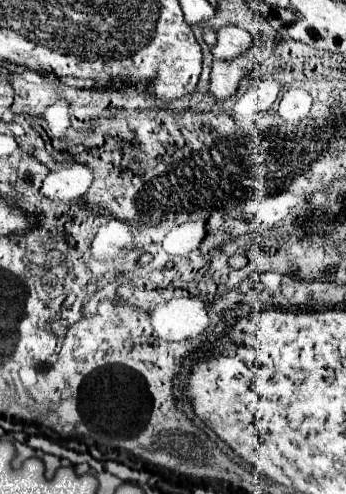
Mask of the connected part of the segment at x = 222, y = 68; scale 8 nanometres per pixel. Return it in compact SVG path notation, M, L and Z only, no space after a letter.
M263 39L255 43L247 55L241 55L235 61L215 61L209 77L209 95L217 103L235 95L241 79L253 71L257 61L265 61L271 55L271 51L273 51L273 43L269 39Z

